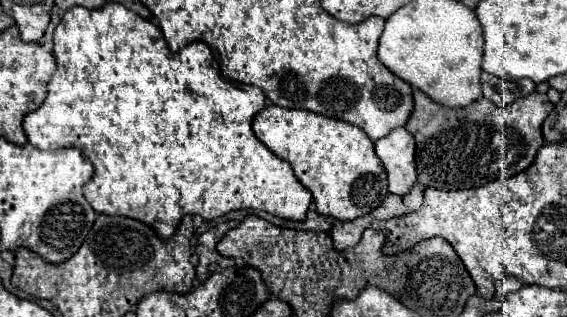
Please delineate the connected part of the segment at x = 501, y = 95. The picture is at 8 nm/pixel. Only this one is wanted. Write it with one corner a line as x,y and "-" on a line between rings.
482,73
482,93
498,107
508,109
508,105
512,105
516,99
530,95
534,87
536,85
532,79
500,79
490,73

